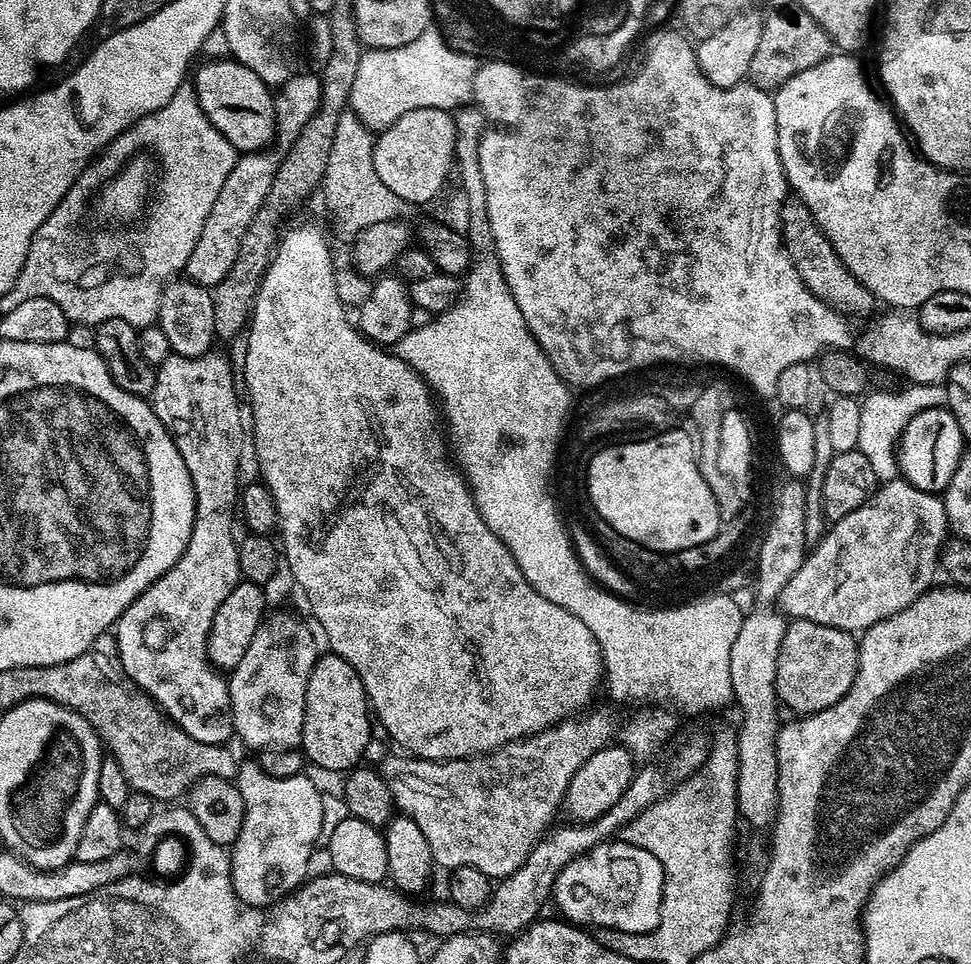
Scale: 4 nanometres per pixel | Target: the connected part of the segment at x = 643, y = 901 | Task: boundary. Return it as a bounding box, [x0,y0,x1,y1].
[551,838,663,934]

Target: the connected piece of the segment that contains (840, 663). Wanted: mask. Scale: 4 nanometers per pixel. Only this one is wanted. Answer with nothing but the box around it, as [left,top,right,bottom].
[777,620,859,714]

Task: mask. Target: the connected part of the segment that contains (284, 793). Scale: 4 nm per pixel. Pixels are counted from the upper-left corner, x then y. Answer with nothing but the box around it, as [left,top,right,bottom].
[231,766,325,910]

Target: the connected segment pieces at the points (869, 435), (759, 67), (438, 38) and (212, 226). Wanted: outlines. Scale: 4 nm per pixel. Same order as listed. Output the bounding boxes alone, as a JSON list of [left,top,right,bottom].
[[858,384,946,482],[748,10,833,90],[349,26,477,134],[183,150,285,290]]

